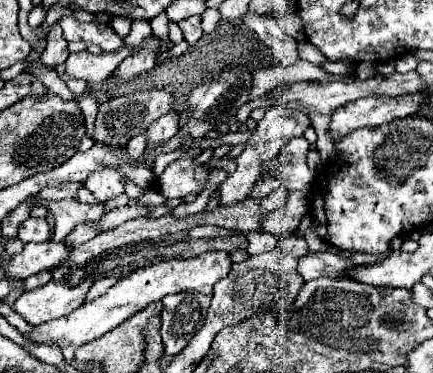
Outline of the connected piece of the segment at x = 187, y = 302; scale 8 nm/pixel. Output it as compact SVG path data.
M178 292L162 300L162 342L168 356L178 354L186 340L202 328L212 296L200 292Z

